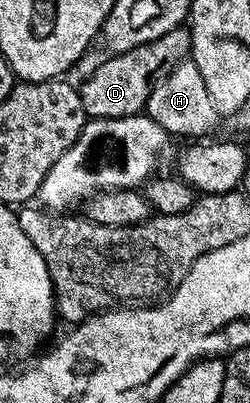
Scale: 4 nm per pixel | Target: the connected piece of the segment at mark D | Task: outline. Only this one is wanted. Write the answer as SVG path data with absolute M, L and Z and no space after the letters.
M181 28L166 32L158 40L150 44L142 44L138 48L130 48L125 54L112 54L85 80L79 83L80 99L85 115L93 118L121 118L134 116L147 107L150 92L179 62L185 61L192 52L191 29Z

